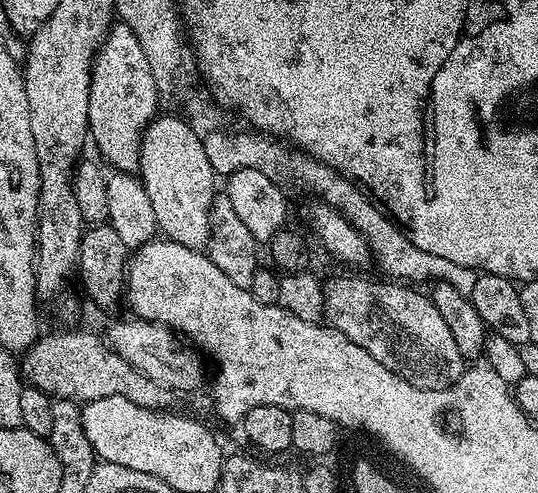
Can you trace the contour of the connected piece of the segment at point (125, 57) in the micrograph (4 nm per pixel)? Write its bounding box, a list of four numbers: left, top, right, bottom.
[87,24,159,172]

